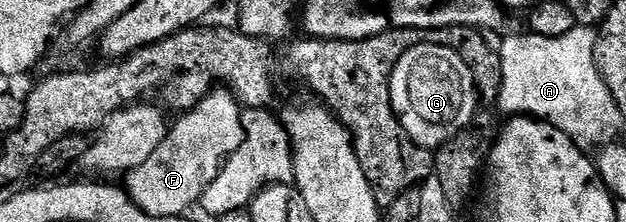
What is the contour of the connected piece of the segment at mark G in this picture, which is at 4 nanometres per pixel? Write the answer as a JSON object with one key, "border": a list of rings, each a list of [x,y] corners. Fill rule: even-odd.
{"border":[[[416,45],[401,56],[395,67],[389,84],[389,102],[398,126],[407,131],[409,138],[426,151],[436,151],[443,143],[459,135],[459,131],[470,128],[476,122],[473,120],[477,117],[477,84],[477,74],[453,49],[443,45]]]}

